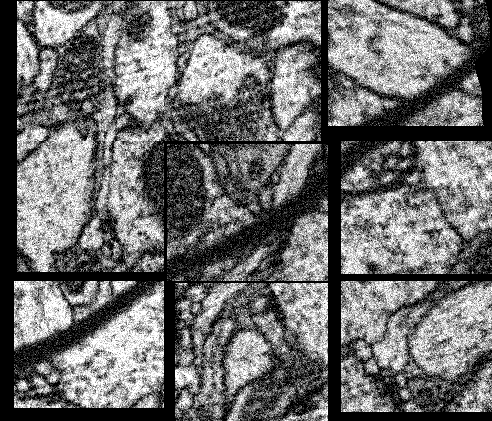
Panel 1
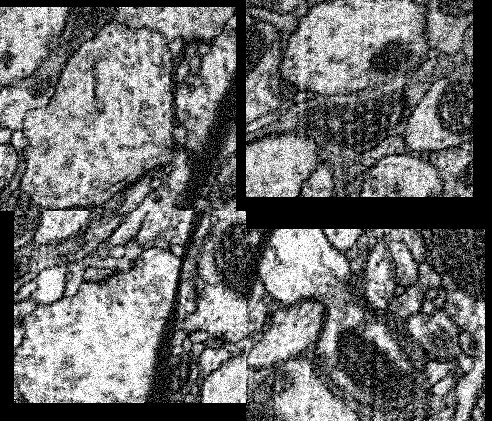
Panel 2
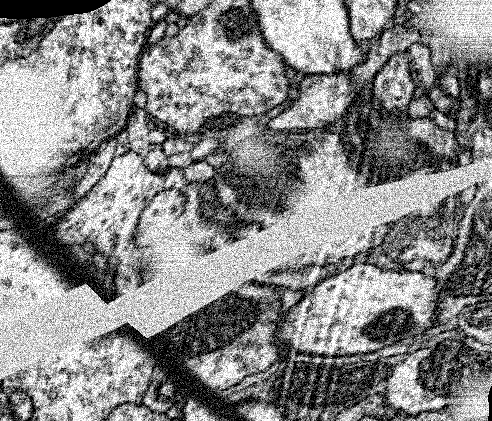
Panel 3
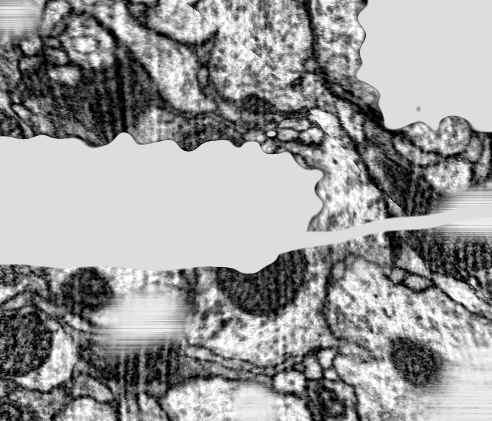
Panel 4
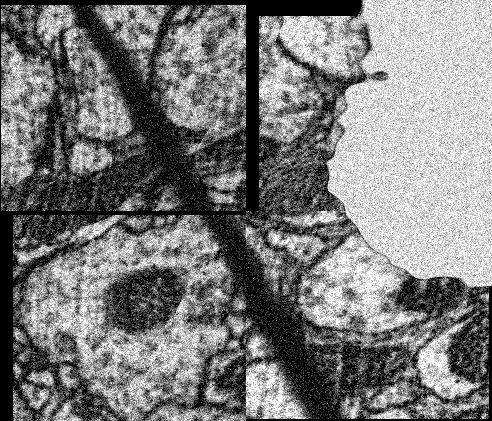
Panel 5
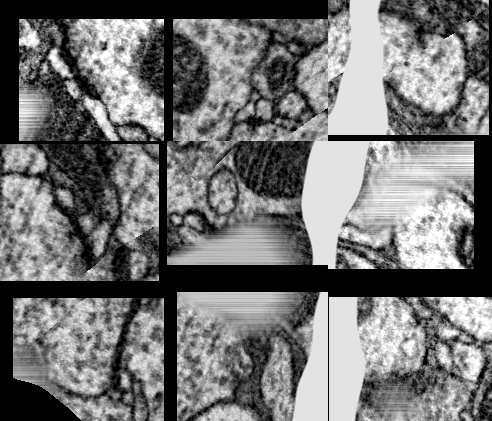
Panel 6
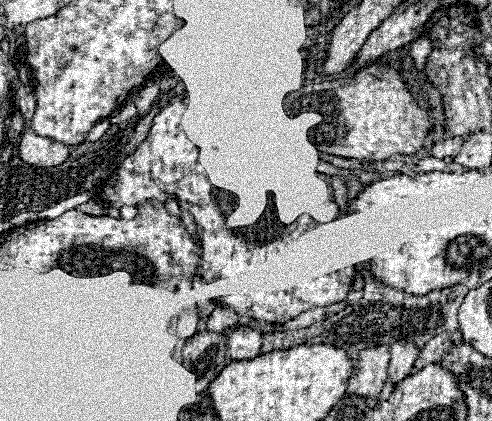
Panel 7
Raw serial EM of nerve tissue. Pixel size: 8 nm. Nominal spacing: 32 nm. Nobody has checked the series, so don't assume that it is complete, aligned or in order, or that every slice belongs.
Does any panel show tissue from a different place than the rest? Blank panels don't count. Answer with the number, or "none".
none

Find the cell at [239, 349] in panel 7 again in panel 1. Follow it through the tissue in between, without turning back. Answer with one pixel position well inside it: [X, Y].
[91, 239]

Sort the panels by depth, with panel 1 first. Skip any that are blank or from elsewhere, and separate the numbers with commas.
1, 2, 3, 4, 5, 6, 7

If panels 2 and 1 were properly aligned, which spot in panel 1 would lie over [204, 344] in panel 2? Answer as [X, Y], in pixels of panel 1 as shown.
[107, 243]

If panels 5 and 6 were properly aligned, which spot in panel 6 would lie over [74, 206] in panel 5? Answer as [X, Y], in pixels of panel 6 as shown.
[68, 125]

